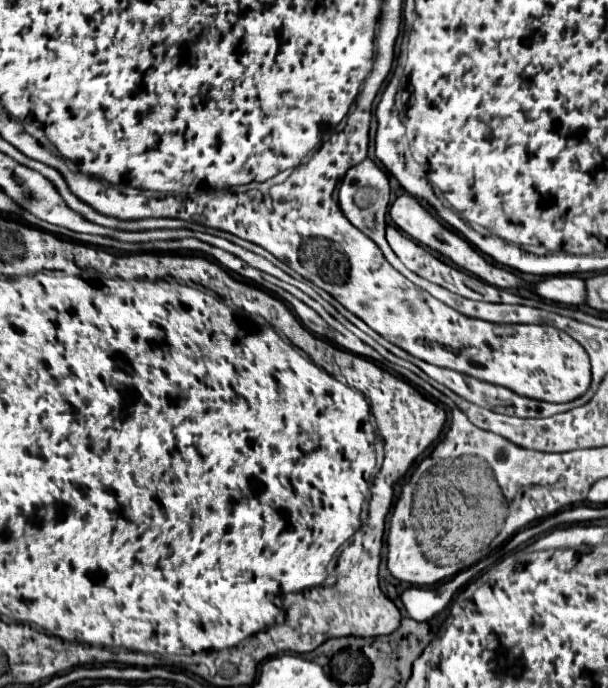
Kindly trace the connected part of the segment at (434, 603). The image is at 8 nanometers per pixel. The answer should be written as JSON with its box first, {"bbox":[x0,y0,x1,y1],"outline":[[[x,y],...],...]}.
{"bbox":[402,570,474,622],"outline":[[[464,570],[456,574],[452,580],[436,586],[436,588],[408,588],[402,592],[402,602],[408,610],[408,616],[418,622],[428,622],[436,614],[440,614],[458,588],[462,588],[470,578],[474,576],[474,570]]]}

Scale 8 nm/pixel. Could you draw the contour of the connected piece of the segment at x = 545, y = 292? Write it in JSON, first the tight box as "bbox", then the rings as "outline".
{"bbox":[536,276,586,306],"outline":[[[550,276],[536,284],[536,292],[558,304],[578,306],[586,302],[586,282],[576,276]]]}

